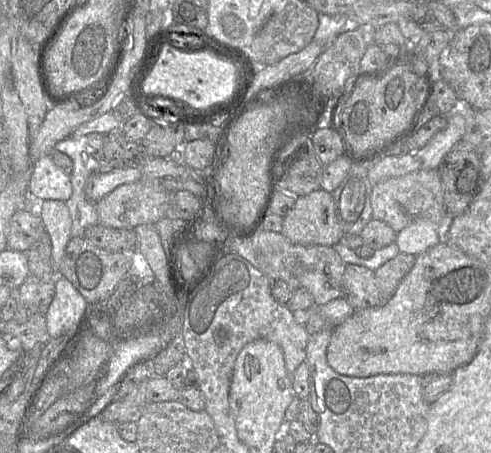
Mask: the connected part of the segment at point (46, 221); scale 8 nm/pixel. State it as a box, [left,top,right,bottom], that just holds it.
[37,200,71,277]

